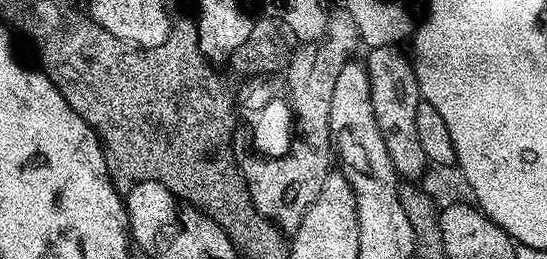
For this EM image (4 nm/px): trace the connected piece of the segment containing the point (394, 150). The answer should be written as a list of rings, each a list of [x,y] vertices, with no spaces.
[[[390,44],[370,49],[366,54],[365,67],[369,78],[369,90],[373,102],[373,114],[377,118],[377,126],[381,130],[381,138],[385,138],[385,150],[389,150],[389,158],[393,158],[393,166],[400,177],[407,182],[418,181],[418,176],[426,168],[429,161],[425,150],[421,150],[421,141],[417,139],[417,106],[420,102],[419,87],[415,77],[415,66],[410,55],[403,53],[402,47]]]

